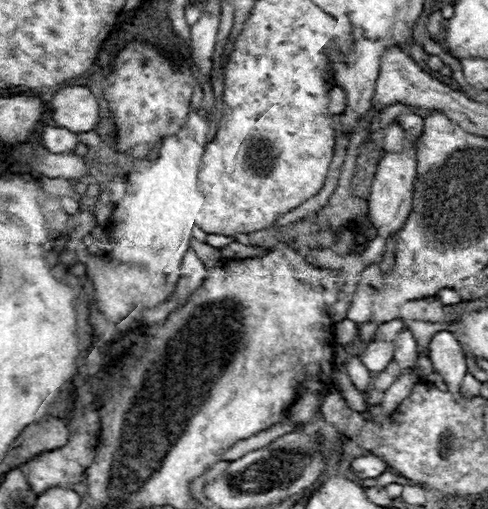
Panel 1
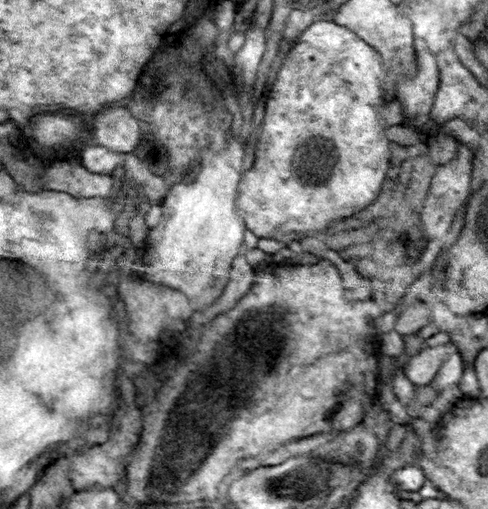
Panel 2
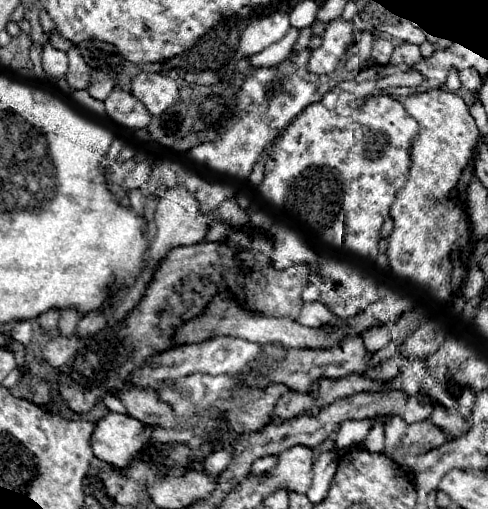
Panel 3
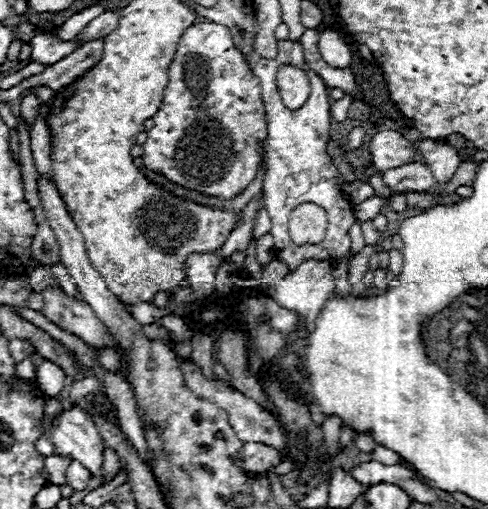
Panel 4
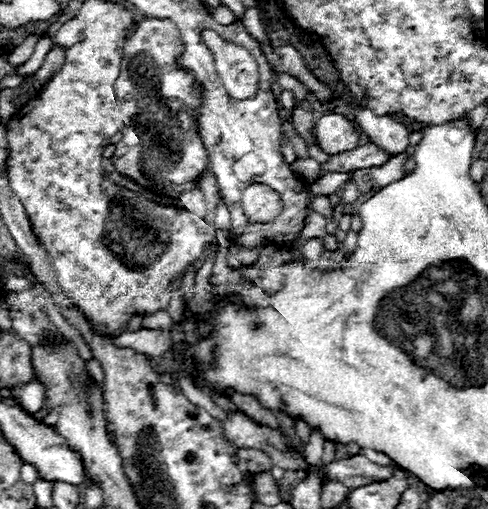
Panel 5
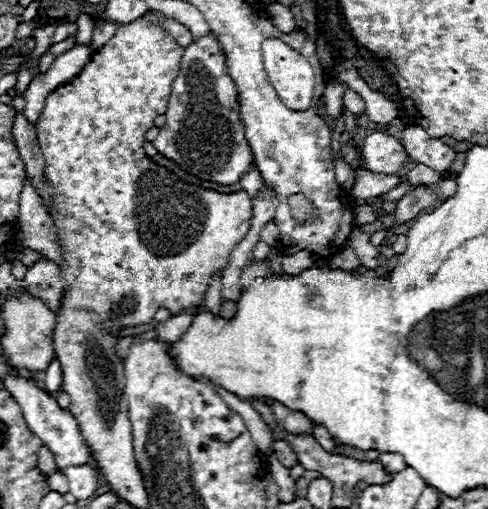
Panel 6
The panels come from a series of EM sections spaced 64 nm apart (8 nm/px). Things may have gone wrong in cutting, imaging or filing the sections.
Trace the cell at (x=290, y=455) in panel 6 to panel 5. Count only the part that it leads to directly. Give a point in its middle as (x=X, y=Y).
(x=250, y=462)

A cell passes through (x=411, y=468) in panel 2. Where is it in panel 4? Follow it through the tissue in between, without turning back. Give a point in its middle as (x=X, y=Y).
(x=77, y=476)

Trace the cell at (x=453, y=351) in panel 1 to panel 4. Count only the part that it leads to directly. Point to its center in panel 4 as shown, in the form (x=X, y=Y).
(x=19, y=349)

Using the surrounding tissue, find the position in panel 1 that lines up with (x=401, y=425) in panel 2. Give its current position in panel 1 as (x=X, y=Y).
(x=359, y=412)

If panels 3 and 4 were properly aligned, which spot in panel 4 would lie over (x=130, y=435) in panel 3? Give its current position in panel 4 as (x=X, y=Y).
(x=238, y=486)

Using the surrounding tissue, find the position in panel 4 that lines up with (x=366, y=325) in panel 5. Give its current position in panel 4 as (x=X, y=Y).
(x=403, y=345)

